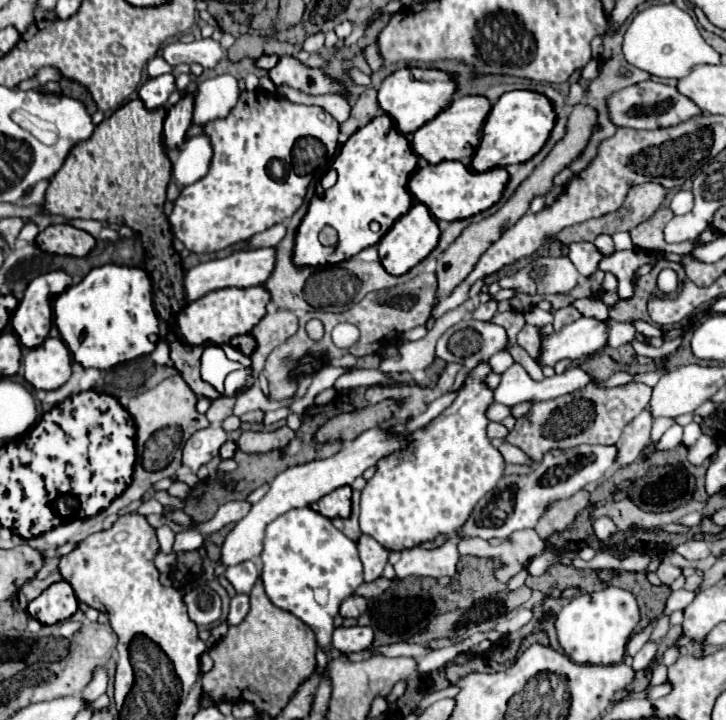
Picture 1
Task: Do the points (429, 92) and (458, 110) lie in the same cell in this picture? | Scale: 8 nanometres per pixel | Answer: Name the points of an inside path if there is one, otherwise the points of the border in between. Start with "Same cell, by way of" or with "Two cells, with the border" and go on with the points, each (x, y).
Two cells, with the border (410, 136), (420, 126), (424, 126), (426, 122), (435, 118), (444, 108), (447, 108), (451, 101)

